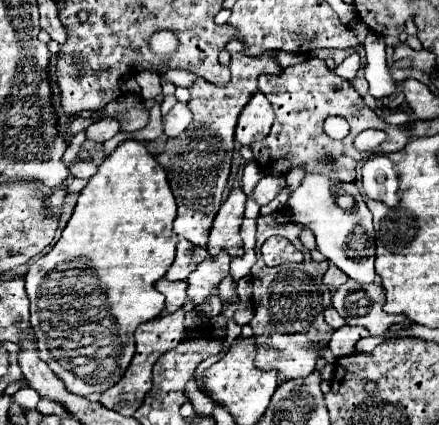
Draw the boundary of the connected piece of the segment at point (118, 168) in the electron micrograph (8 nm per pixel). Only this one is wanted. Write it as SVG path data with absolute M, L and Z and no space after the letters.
M127 140L103 160L99 172L79 194L75 212L53 250L31 264L29 272L25 274L25 288L31 300L31 328L41 342L53 338L71 338L75 332L81 332L95 338L111 338L111 344L117 348L115 356L105 360L103 382L85 380L83 390L75 388L75 384L67 384L69 392L85 396L89 392L103 392L111 388L125 374L135 354L135 328L143 322L155 320L163 312L165 298L155 290L155 282L167 274L175 258L175 244L179 240L173 232L175 214L177 206L167 184L167 174L147 152L145 144Z

